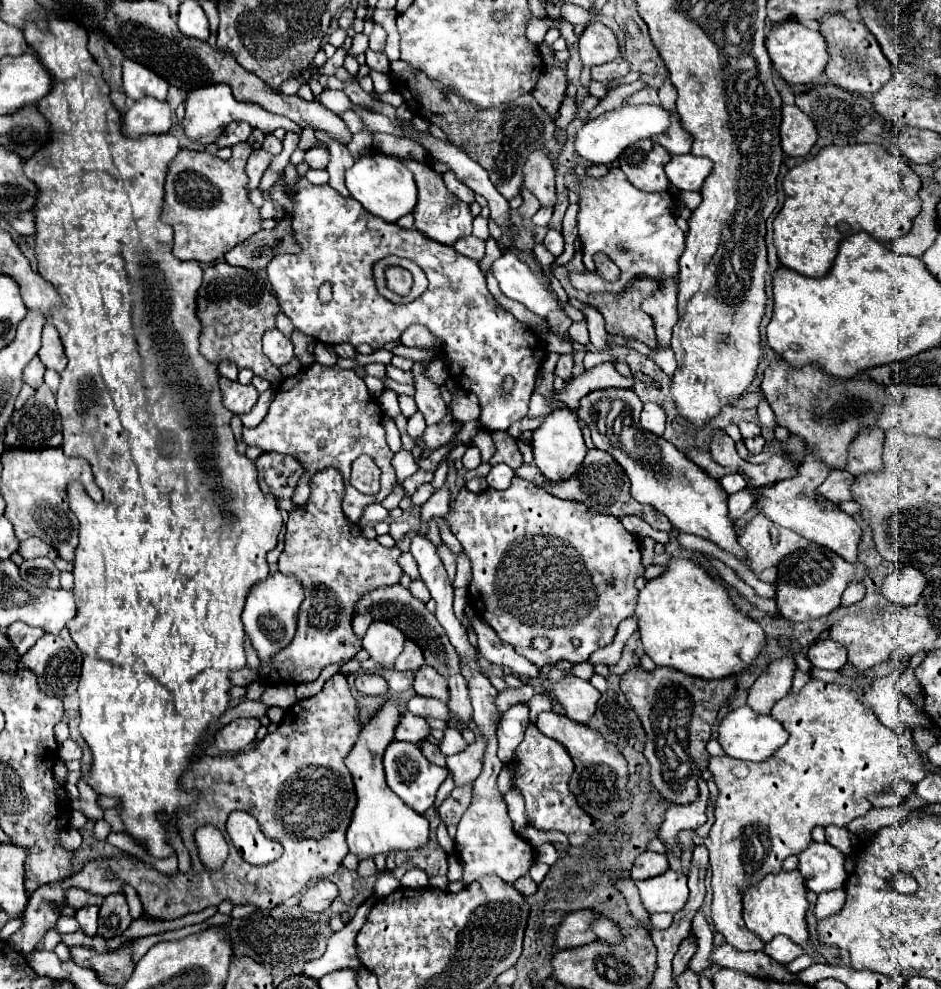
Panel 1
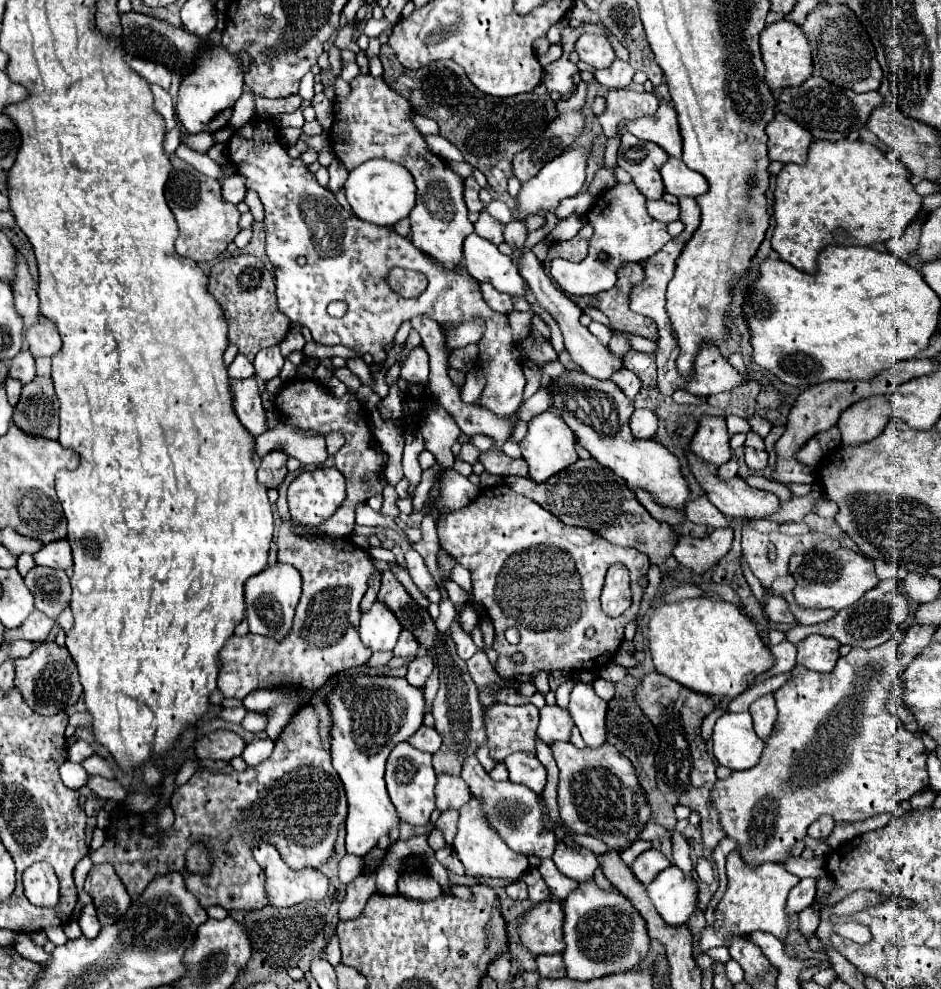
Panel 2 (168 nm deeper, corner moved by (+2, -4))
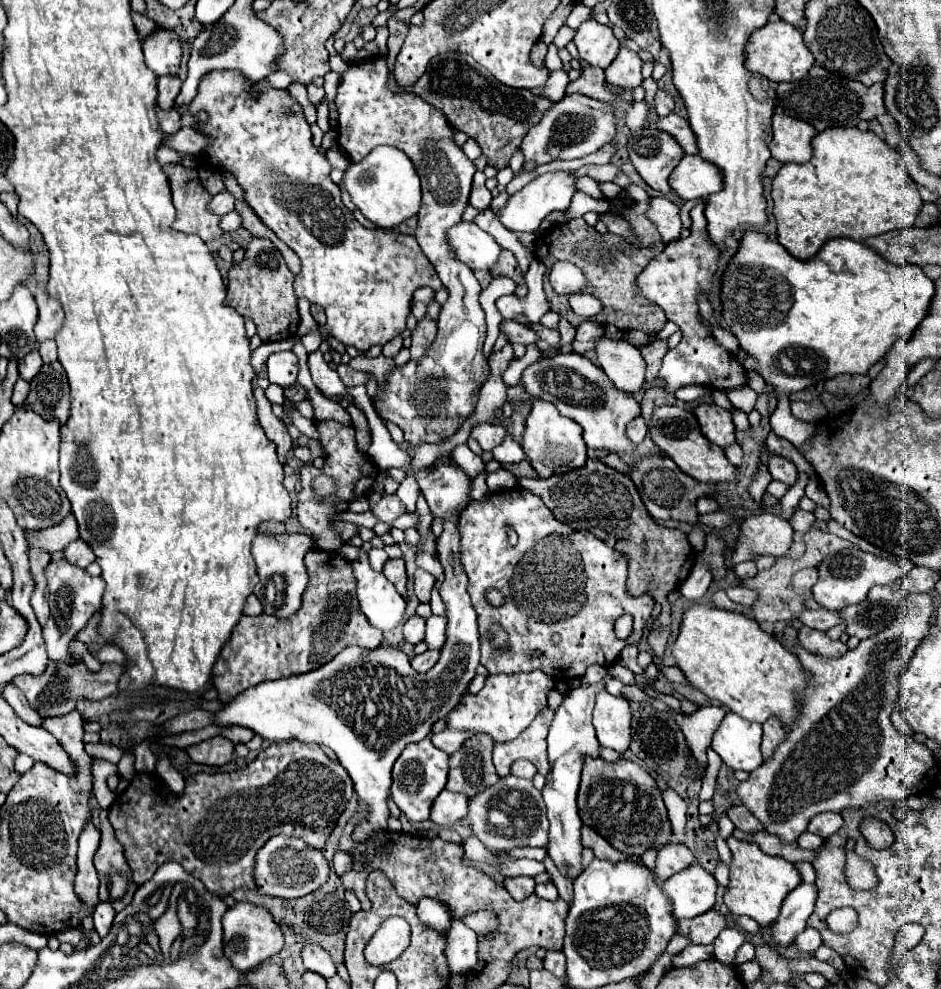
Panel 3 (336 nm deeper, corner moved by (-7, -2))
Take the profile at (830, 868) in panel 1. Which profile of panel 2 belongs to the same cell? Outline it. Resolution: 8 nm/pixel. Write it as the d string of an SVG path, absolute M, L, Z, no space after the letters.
M814 877L800 879L800 883L788 895L788 915L800 913L802 909L810 907L814 903L814 897L816 897L816 879Z

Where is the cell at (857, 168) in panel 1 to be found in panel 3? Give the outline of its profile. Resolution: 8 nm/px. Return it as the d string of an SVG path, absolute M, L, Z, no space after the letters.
M831 127L817 133L811 141L813 157L805 165L785 163L771 179L773 217L777 223L779 243L797 259L811 259L825 241L835 237L849 237L865 241L895 229L907 229L917 219L923 205L919 189L909 179L907 171L899 165L899 153L879 139L873 131L859 131L857 127Z

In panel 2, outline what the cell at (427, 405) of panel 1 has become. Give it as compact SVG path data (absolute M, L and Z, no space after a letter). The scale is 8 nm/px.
M416 347L410 357L406 359L400 377L408 379L408 381L418 381L420 385L428 383L428 353L424 351L424 347Z

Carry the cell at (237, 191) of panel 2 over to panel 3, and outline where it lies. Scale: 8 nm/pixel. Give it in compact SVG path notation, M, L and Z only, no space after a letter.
M225 191L225 193L215 195L215 197L209 201L207 209L209 209L211 213L215 213L215 215L227 215L227 213L233 211L233 203L235 203L233 195L231 195L229 191Z

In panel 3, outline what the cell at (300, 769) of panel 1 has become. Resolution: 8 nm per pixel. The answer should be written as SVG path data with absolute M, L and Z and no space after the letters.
M287 741L273 743L263 749L255 761L231 773L197 773L185 779L183 795L173 795L161 777L155 773L135 773L129 787L109 807L109 823L115 829L117 841L125 849L125 857L133 871L133 881L143 885L153 877L159 865L177 861L191 875L201 879L205 887L219 897L233 889L255 889L253 861L257 851L273 835L285 833L305 839L309 847L323 849L339 815L353 793L353 781L339 761L329 759L319 745Z

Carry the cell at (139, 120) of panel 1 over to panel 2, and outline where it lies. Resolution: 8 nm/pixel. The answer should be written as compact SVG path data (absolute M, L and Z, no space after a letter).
M150 85L152 87L152 93L154 93L154 109L162 115L164 123L166 123L166 129L174 129L176 125L176 119L174 119L174 107L172 107L172 97L168 95L168 91L160 89L158 85Z

